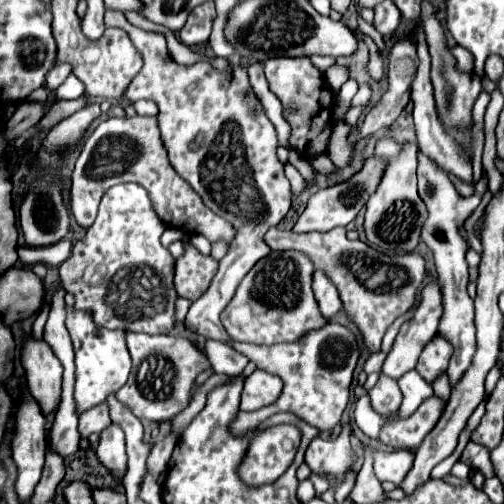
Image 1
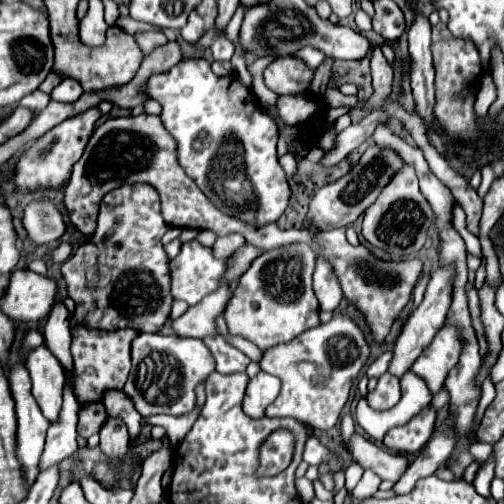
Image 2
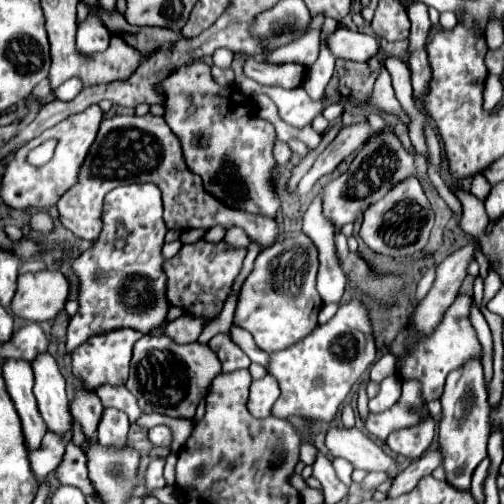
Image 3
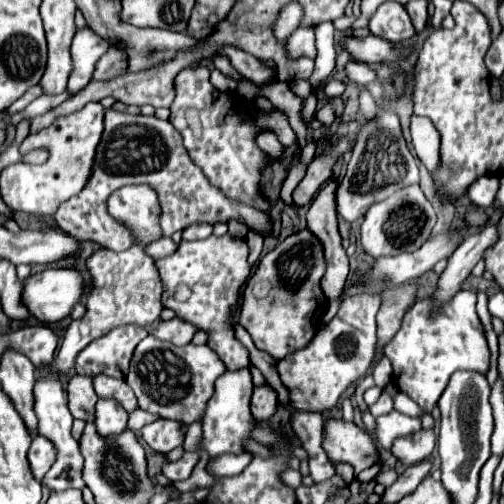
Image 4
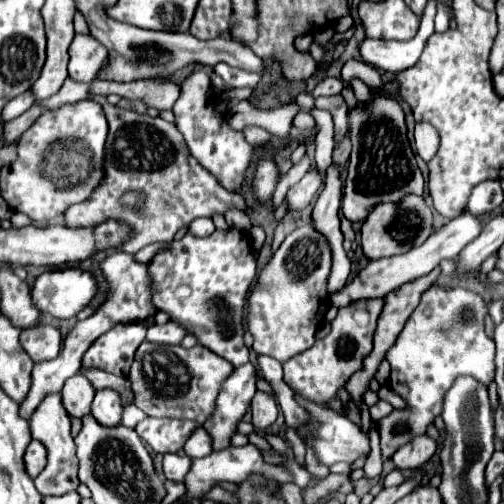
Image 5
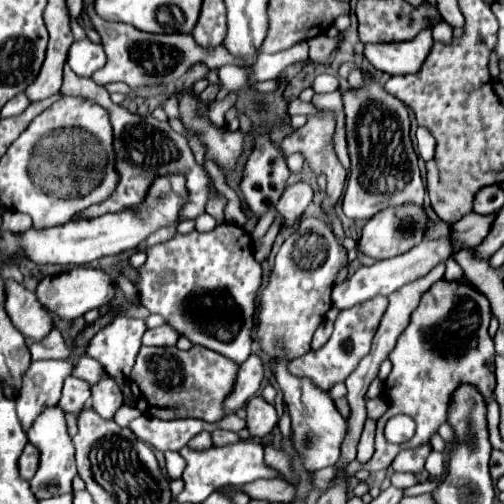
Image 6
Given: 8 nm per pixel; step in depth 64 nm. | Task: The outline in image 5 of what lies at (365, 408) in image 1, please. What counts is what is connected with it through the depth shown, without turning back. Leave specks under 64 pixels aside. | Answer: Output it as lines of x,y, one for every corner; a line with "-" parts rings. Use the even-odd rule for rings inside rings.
428,288
420,304
410,314
404,330
398,334
394,346
386,352
392,366
388,386
408,400
408,410
392,410
378,422
382,458
390,458
396,448
408,444
414,436
426,432
426,426
440,414
444,392
452,386
456,376
474,376
482,384
494,380
494,342
484,332
484,316
488,304
480,294
464,288
-
406,422
408,430
394,432
396,424

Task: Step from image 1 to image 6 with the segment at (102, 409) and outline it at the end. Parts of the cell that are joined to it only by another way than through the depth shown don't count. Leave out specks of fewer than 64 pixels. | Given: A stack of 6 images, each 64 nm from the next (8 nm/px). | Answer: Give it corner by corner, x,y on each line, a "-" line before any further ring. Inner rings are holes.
68,376
68,380
64,380
64,388
62,388
62,398
60,398
60,406
64,408
64,412
72,412
72,414
80,414
88,402
90,402
90,384

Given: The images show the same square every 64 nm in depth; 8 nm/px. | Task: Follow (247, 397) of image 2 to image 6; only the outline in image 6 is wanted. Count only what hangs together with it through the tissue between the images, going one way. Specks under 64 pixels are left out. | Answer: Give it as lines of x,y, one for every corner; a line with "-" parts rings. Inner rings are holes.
254,396
248,406
246,406
246,428
250,430
252,438
262,438
266,434
272,432
272,428
278,422
278,414
276,408
272,404
268,404
262,396

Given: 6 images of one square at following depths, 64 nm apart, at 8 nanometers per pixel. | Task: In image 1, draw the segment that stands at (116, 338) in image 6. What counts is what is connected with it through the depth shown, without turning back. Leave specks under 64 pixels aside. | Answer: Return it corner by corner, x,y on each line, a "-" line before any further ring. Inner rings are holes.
74,306
66,308
66,328
70,332
74,354
76,354
76,388
74,388
74,402
76,402
76,414
94,408
96,404
106,402
106,398
114,392
118,392
130,374
132,360
128,356
124,330
108,330
96,326
92,320
88,320
88,312
76,310

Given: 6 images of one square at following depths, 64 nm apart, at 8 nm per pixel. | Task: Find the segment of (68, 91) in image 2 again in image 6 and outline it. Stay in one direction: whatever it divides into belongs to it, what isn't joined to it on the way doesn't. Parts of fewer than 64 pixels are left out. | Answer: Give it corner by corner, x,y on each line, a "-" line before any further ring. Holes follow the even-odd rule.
84,38
84,40
76,40
70,46
68,66
72,68
72,72
76,76
90,78
104,64
106,64
106,56
104,56
104,48
100,44
94,44
88,38

